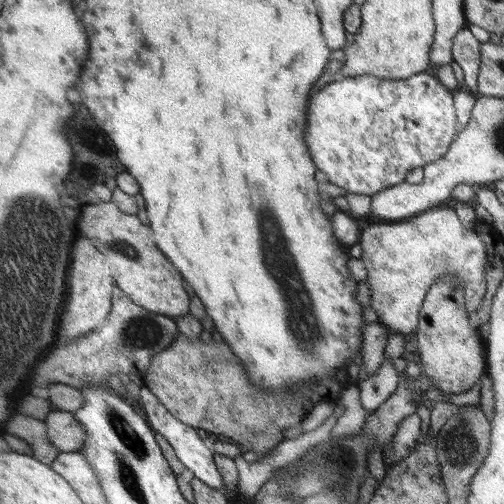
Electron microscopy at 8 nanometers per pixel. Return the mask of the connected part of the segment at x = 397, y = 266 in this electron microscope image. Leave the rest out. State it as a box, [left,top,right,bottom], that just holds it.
[359,203,489,335]

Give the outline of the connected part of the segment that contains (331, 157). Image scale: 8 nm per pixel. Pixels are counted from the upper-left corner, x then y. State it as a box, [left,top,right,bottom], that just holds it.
[307,71,456,196]

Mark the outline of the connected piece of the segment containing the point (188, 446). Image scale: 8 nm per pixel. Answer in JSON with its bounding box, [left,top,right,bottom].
[140,387,223,492]

